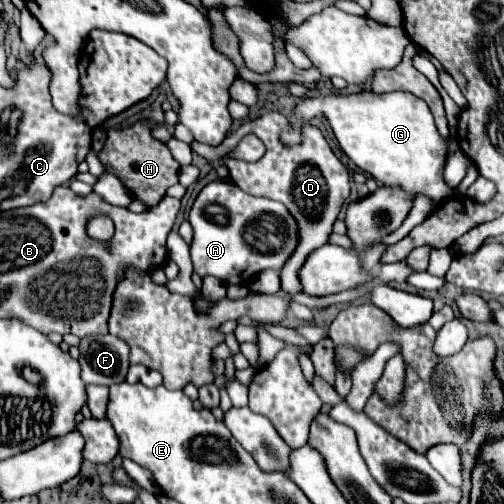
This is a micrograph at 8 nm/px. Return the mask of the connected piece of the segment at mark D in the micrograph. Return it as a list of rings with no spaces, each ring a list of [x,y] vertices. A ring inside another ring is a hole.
[[[267,112],[255,120],[243,122],[237,130],[233,130],[221,146],[213,148],[207,144],[197,141],[191,143],[191,148],[200,156],[207,160],[221,160],[231,174],[231,180],[245,190],[251,196],[263,196],[277,200],[287,206],[289,214],[297,220],[297,246],[285,266],[281,268],[281,290],[289,296],[301,292],[301,280],[299,280],[299,270],[307,256],[317,250],[319,246],[327,244],[331,232],[333,232],[333,222],[337,220],[343,202],[349,198],[351,184],[349,184],[349,172],[345,164],[333,154],[329,148],[327,140],[315,126],[305,126],[303,130],[303,144],[295,148],[285,148],[279,142],[279,130],[287,126],[287,118],[279,112]],[[245,134],[255,134],[267,148],[265,156],[257,162],[243,162],[243,160],[233,160],[227,158],[227,152],[231,152],[233,146],[245,136]]]

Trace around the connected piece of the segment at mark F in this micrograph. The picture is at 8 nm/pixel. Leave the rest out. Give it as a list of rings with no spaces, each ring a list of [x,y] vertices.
[[[91,334],[79,344],[81,380],[111,386],[125,380],[129,370],[129,344],[113,334]]]

